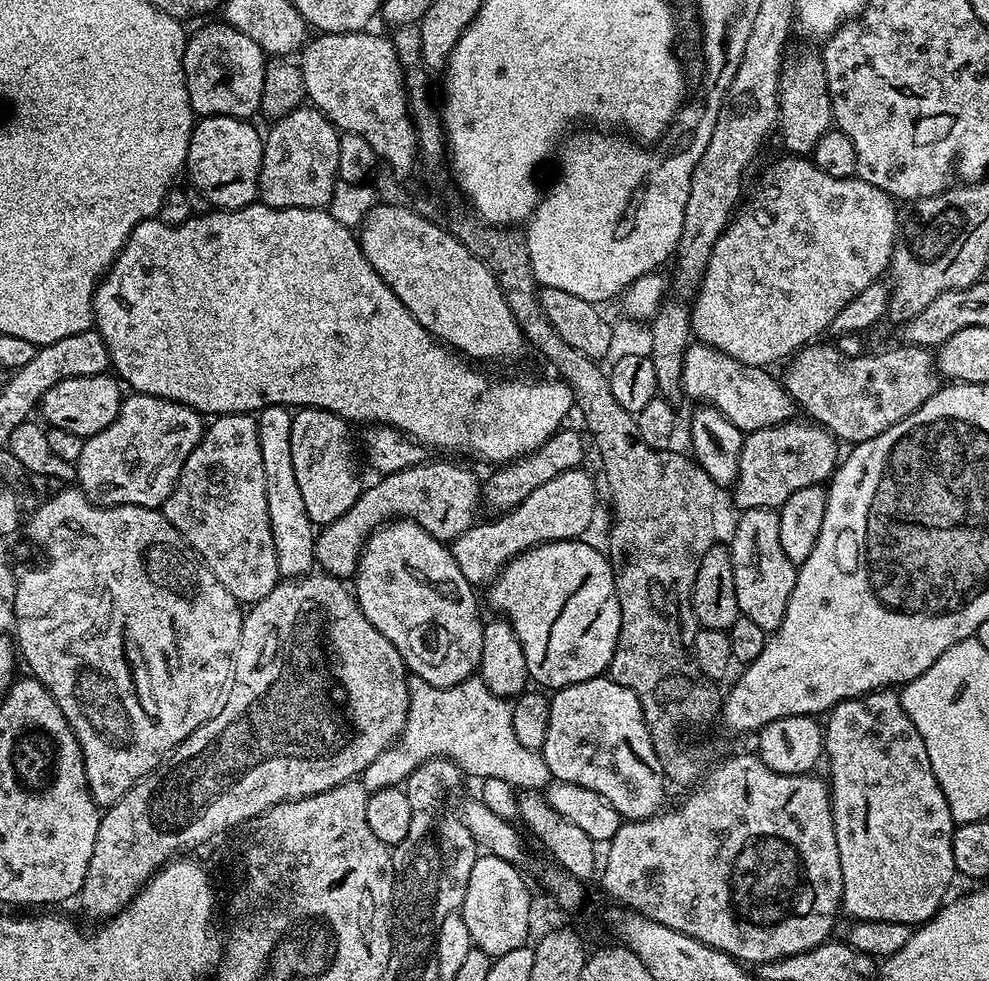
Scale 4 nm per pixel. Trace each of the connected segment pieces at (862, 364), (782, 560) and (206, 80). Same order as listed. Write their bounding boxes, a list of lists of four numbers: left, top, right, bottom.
[[782,342,942,446],[730,508,797,634],[183,22,266,118]]

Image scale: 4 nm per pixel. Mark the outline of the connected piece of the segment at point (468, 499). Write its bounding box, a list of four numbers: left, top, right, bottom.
[316,460,482,578]

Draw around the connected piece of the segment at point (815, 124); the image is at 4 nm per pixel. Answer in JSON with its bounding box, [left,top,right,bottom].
[778,51,833,157]

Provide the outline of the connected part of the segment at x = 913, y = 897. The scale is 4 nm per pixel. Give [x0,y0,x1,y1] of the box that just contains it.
[823,690,958,926]

